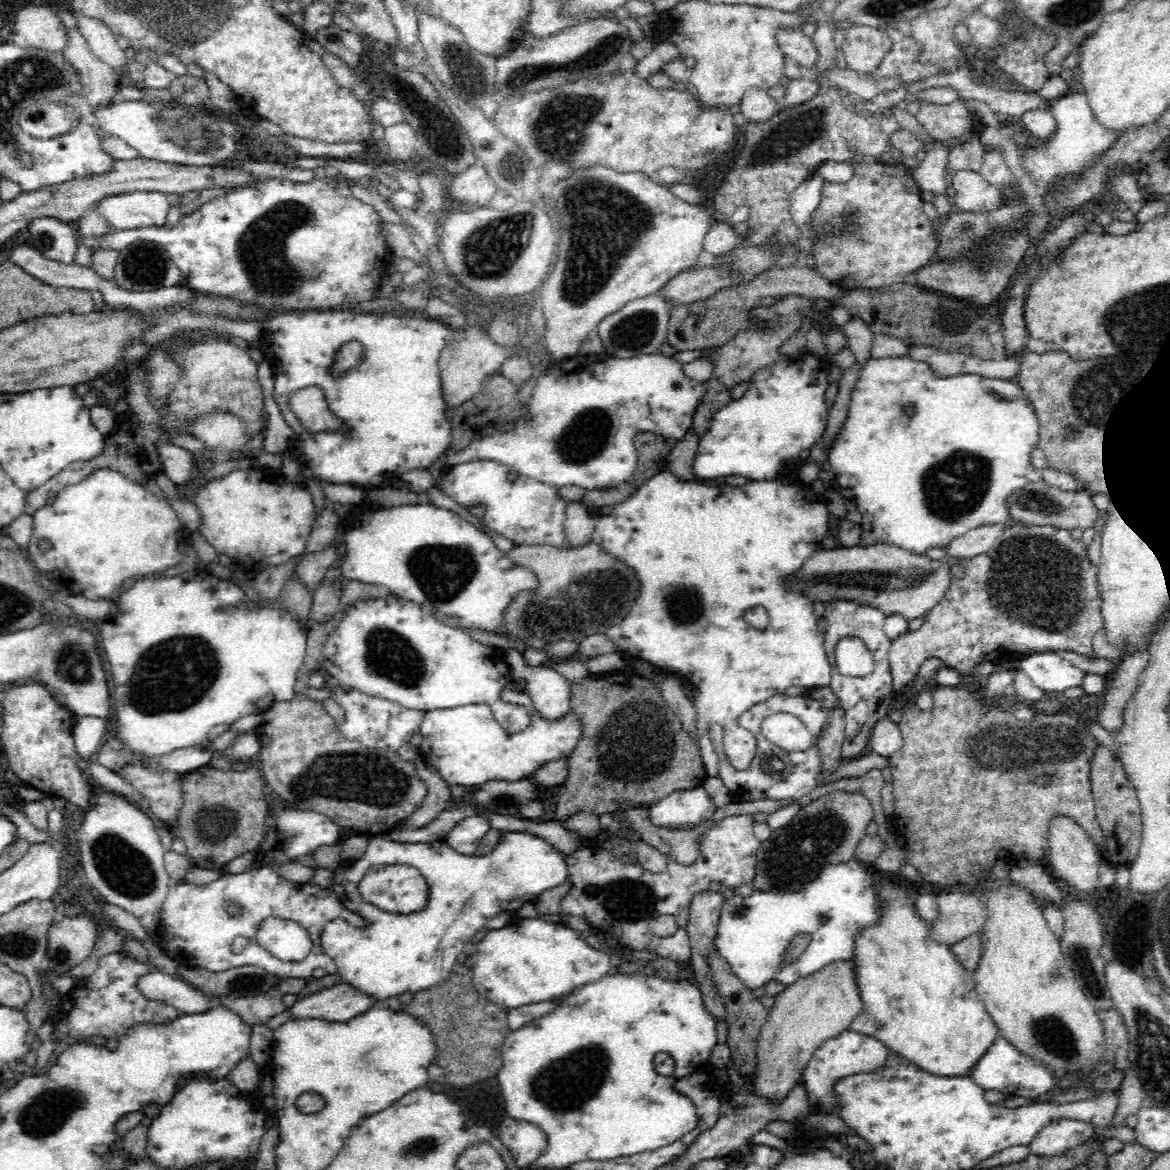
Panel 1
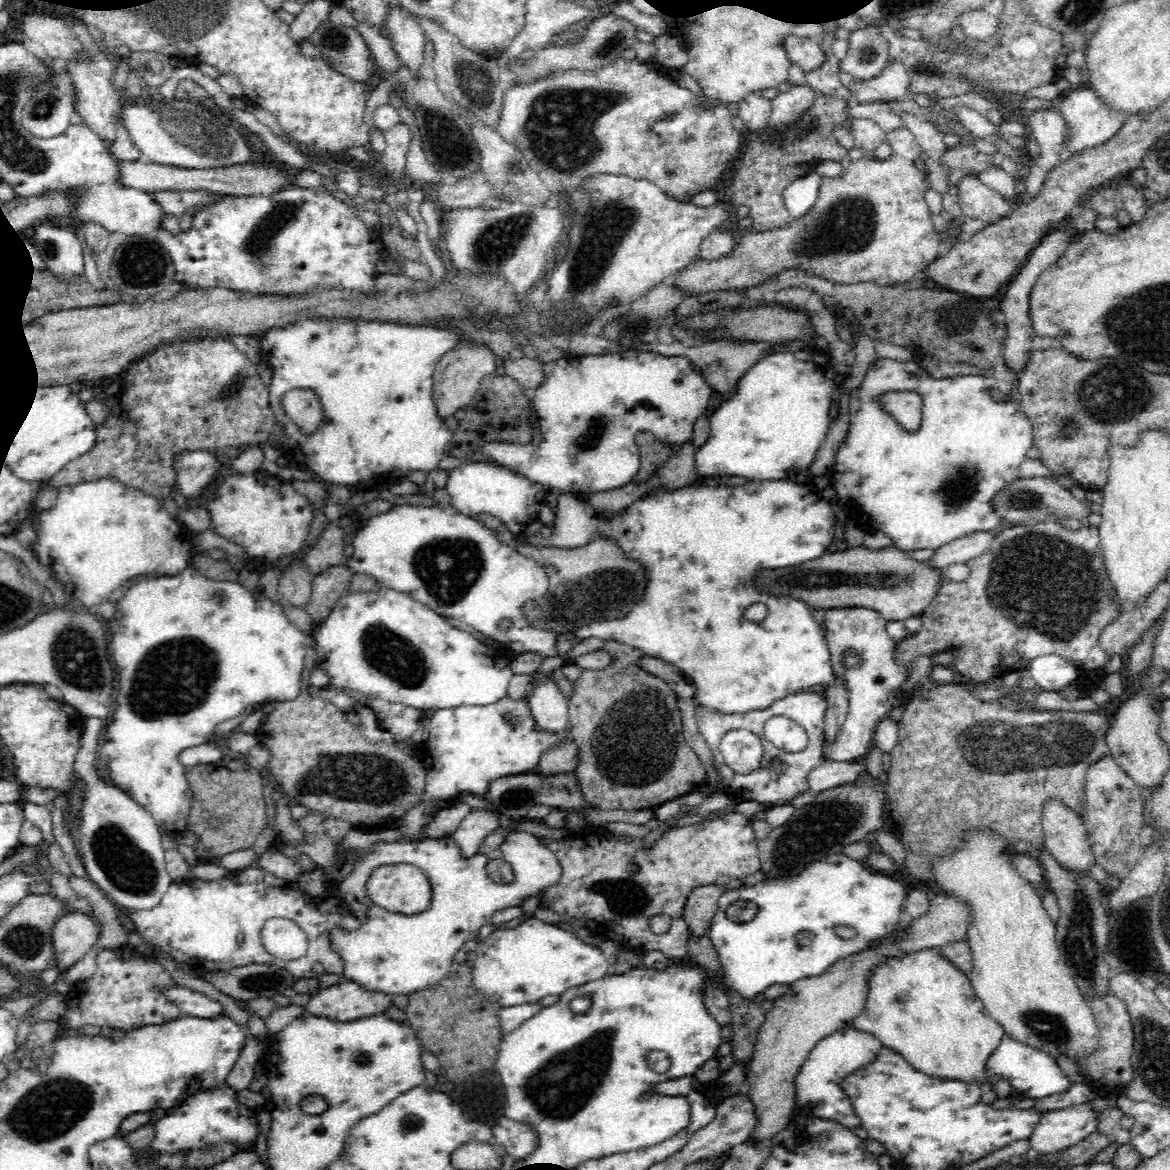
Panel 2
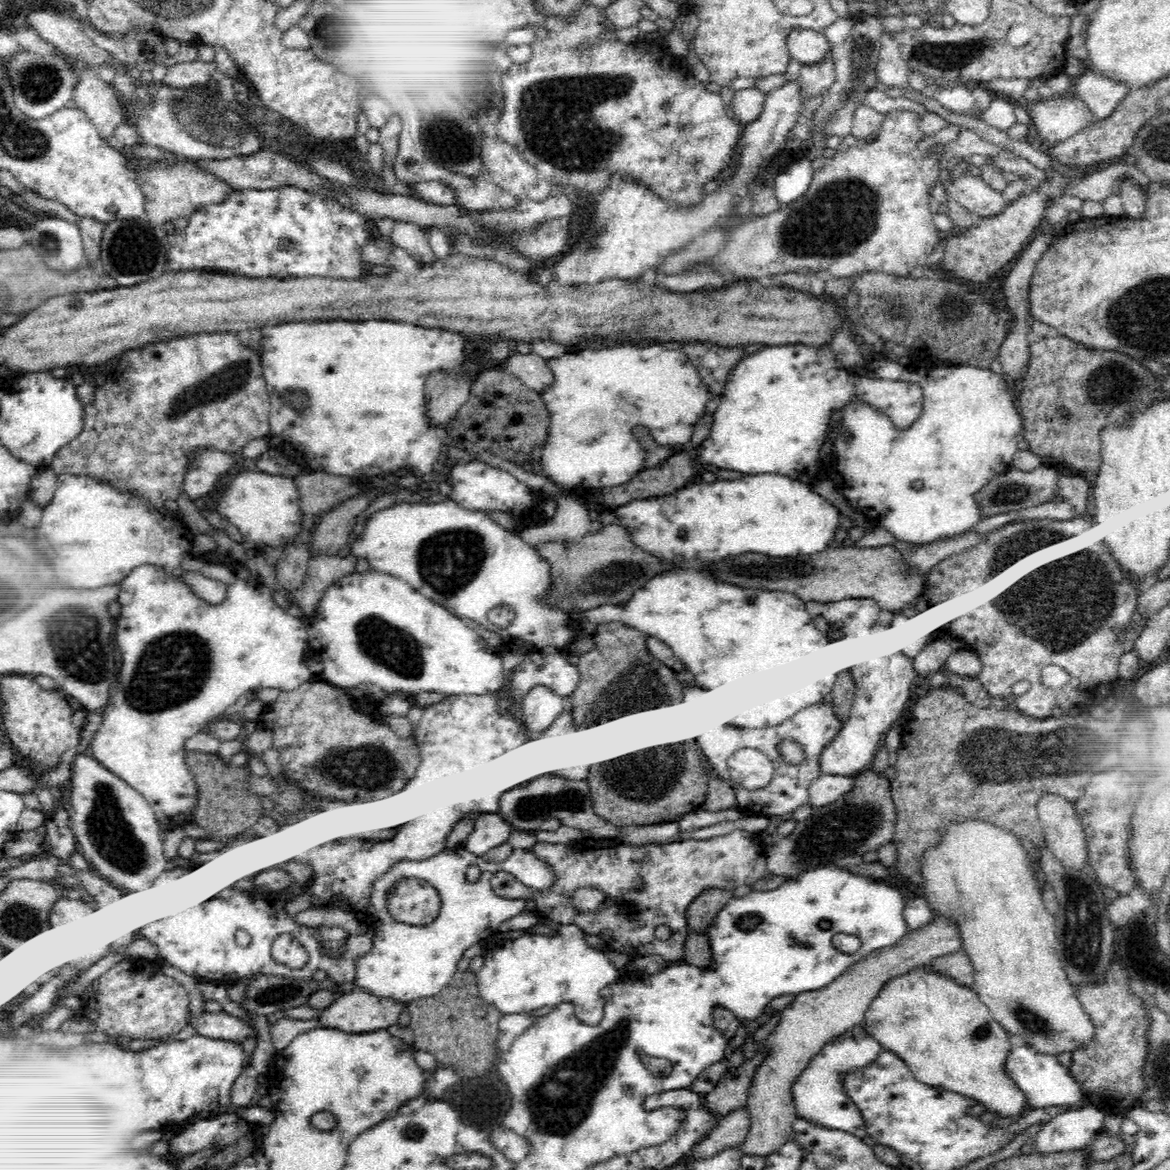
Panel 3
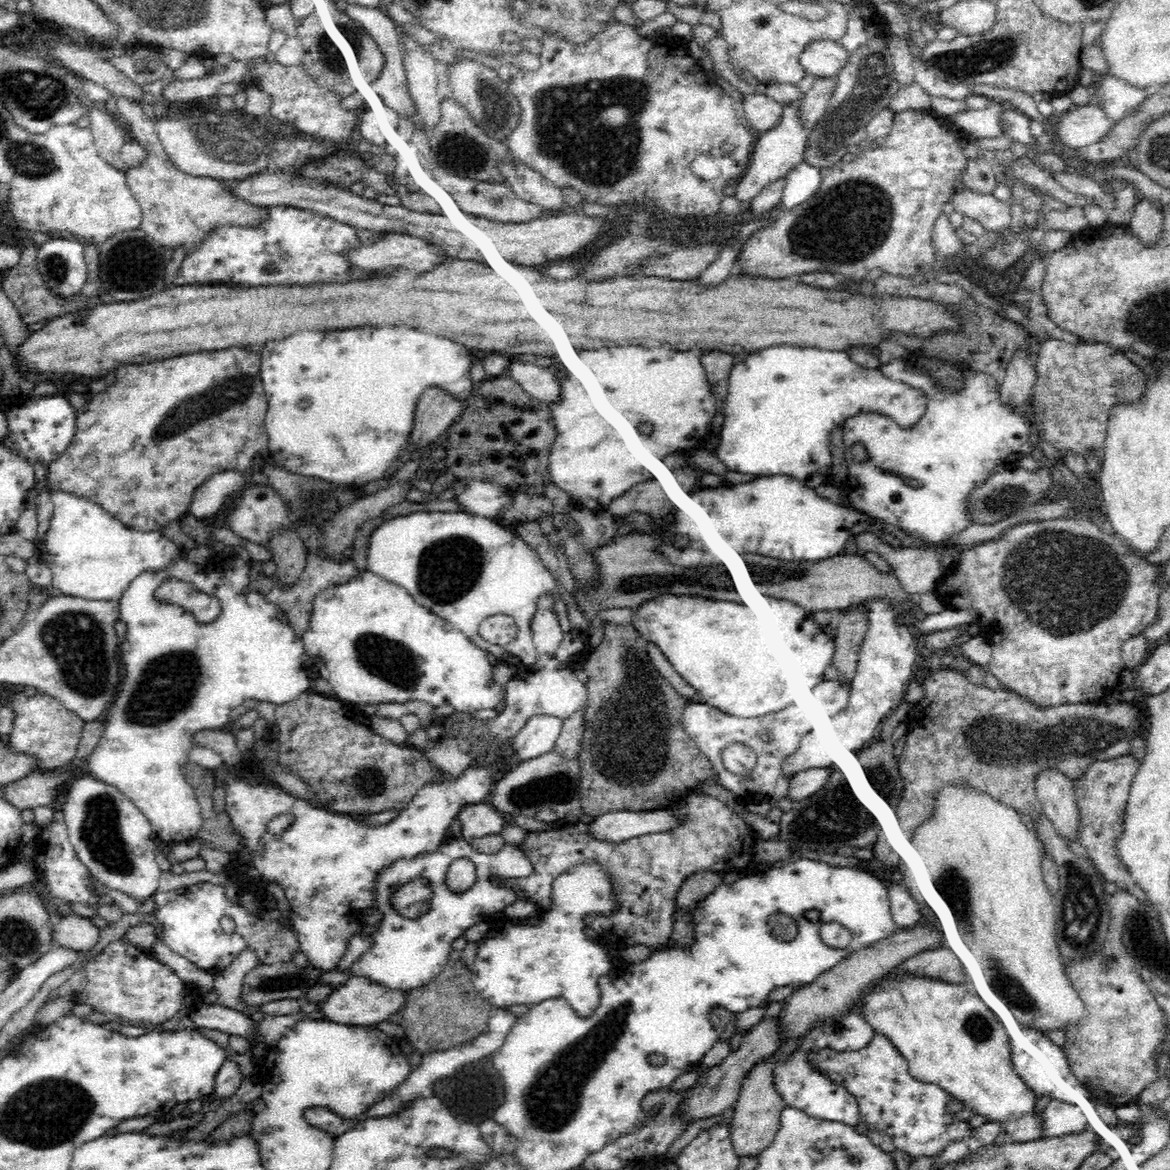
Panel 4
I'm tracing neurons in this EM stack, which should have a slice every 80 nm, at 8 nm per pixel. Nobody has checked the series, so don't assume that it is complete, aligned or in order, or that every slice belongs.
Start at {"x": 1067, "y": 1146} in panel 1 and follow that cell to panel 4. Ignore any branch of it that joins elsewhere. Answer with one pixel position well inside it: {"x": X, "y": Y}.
{"x": 1060, "y": 1120}

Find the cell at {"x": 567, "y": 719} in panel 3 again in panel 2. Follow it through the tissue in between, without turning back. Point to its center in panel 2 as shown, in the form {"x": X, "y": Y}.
{"x": 557, "y": 762}

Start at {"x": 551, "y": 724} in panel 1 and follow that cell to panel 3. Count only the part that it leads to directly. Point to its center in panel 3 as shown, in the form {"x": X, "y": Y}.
{"x": 462, "y": 737}

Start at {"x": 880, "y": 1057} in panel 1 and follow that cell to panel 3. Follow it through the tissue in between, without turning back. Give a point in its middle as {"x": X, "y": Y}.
{"x": 819, "y": 1094}

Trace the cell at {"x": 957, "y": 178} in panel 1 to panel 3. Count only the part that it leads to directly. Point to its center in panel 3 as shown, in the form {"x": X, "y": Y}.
{"x": 971, "y": 193}

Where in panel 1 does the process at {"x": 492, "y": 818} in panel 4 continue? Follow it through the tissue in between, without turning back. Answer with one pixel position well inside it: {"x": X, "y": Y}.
{"x": 465, "y": 838}

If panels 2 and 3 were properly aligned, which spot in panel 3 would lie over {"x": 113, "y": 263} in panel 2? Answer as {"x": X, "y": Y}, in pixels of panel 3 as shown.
{"x": 107, "y": 249}

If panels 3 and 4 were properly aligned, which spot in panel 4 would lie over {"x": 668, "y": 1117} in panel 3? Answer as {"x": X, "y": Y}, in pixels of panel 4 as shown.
{"x": 663, "y": 1110}

